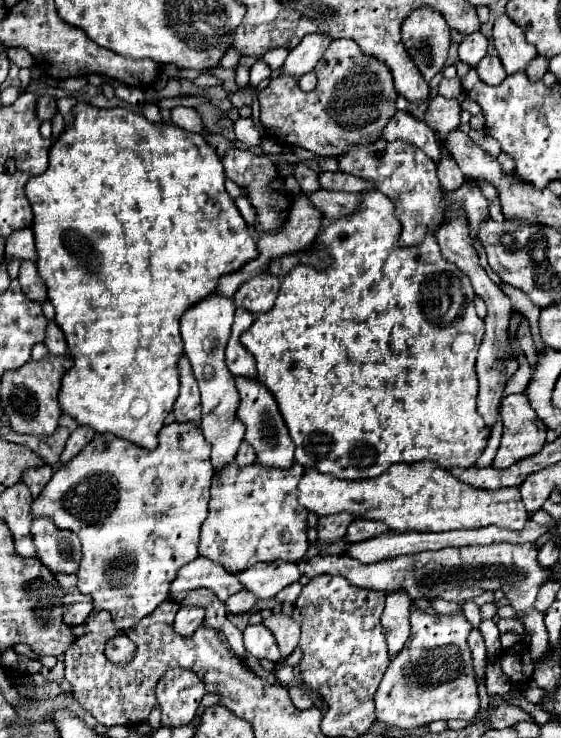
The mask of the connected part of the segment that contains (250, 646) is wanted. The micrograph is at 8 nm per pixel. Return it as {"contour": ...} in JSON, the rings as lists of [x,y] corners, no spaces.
{"contour":[[[262,624],[246,626],[246,630],[244,630],[244,646],[258,660],[266,658],[266,660],[278,662],[282,658],[280,650],[276,646],[274,634],[266,626],[262,626]]]}

